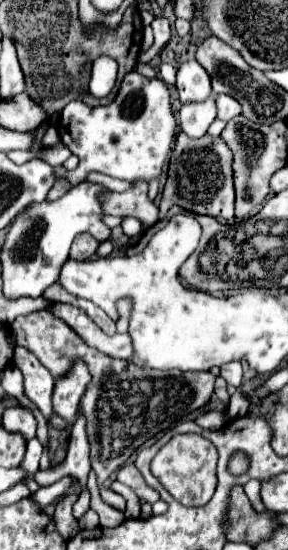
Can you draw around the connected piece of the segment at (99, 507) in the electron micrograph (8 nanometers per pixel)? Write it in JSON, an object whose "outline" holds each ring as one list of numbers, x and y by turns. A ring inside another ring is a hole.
{"outline":[[90,473,88,489,90,489,91,494,90,508,97,512,100,526,113,528,120,525,126,519,122,511,118,511,118,509,114,509,114,507,104,503,100,493,98,493,98,483,94,473]]}

